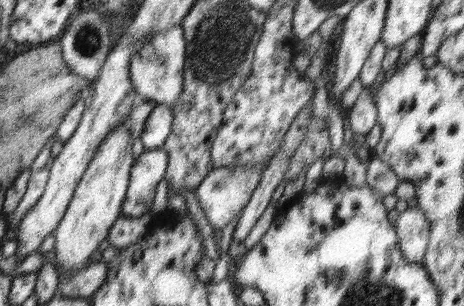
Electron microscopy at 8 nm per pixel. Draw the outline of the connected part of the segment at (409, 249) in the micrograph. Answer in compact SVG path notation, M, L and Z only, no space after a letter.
M418 207L393 214L398 246L407 262L420 262L429 242L430 222Z

